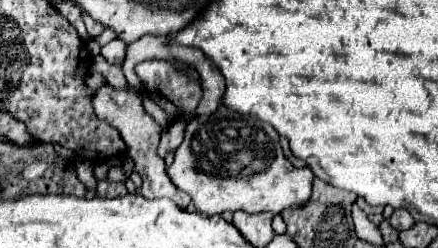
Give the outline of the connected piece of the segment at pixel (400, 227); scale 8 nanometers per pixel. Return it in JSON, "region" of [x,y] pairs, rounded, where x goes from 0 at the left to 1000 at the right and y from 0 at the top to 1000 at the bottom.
{"region":[[[904,843],[900,867],[890,875],[890,907],[895,907],[904,931],[922,931],[922,923],[945,915],[945,883],[941,883],[941,867],[936,867],[927,843]]]}

